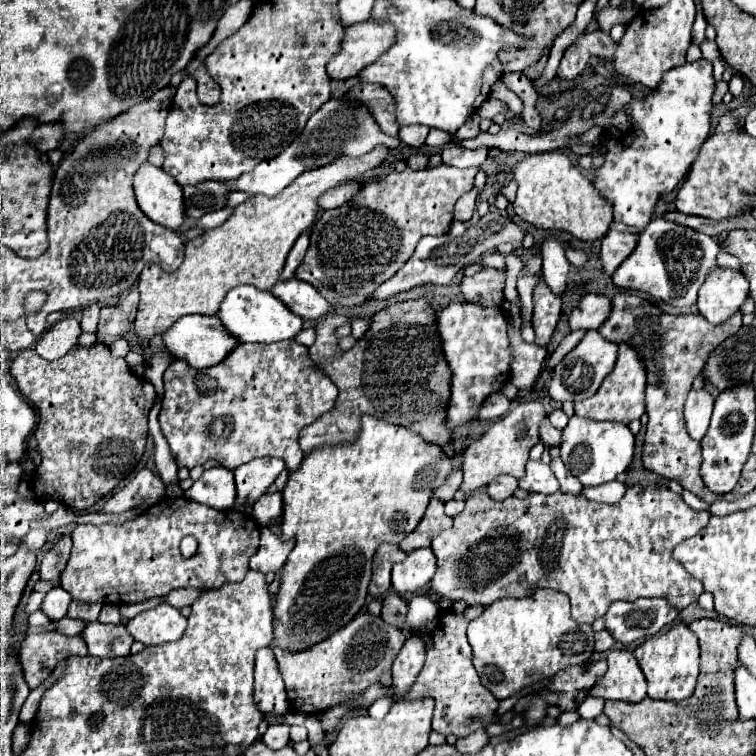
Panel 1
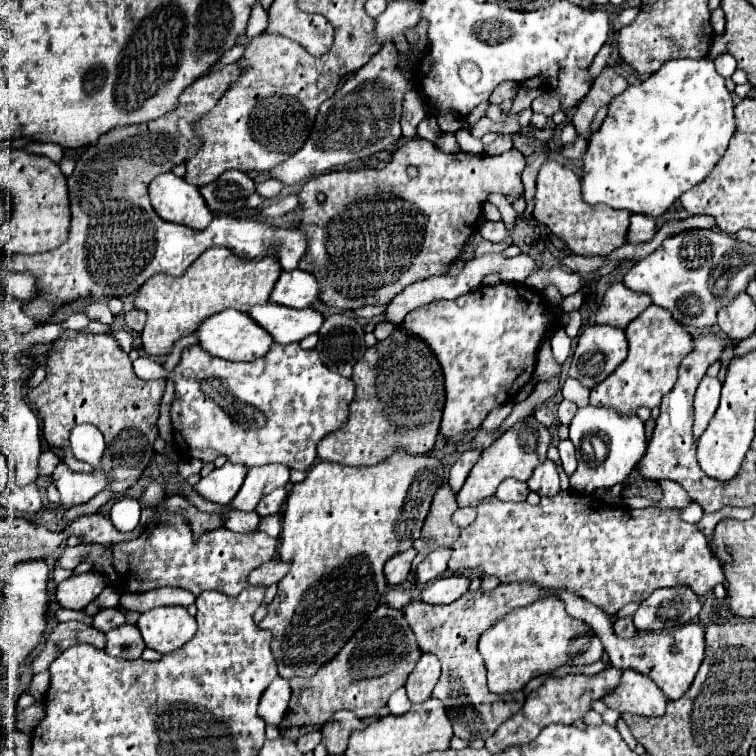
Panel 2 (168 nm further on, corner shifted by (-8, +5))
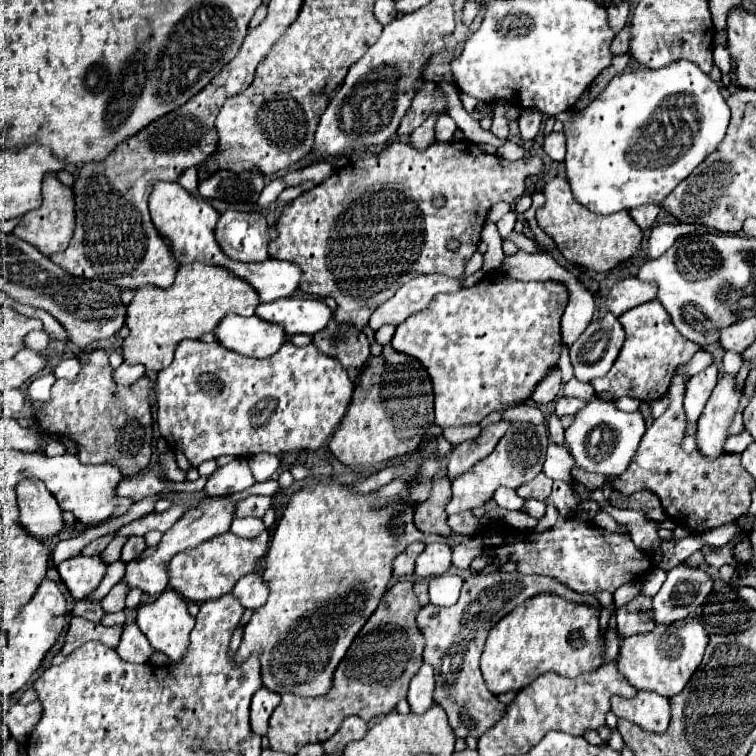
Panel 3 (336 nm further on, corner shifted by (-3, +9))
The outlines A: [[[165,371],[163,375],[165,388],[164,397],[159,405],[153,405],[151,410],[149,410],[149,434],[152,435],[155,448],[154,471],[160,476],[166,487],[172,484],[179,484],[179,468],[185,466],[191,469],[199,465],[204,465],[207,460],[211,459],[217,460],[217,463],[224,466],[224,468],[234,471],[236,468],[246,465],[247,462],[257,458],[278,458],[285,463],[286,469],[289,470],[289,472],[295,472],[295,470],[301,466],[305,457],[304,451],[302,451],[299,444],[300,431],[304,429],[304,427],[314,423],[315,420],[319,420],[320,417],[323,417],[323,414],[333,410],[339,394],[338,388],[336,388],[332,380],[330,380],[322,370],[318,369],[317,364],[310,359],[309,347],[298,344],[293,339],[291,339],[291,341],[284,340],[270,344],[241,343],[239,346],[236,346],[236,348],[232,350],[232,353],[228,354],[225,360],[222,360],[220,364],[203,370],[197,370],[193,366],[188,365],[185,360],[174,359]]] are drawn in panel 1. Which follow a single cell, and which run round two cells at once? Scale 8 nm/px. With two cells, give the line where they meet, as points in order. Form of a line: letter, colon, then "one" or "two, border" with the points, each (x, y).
A: two, border (160, 404), (157, 419), (161, 433), (168, 444), (175, 463), (179, 467)

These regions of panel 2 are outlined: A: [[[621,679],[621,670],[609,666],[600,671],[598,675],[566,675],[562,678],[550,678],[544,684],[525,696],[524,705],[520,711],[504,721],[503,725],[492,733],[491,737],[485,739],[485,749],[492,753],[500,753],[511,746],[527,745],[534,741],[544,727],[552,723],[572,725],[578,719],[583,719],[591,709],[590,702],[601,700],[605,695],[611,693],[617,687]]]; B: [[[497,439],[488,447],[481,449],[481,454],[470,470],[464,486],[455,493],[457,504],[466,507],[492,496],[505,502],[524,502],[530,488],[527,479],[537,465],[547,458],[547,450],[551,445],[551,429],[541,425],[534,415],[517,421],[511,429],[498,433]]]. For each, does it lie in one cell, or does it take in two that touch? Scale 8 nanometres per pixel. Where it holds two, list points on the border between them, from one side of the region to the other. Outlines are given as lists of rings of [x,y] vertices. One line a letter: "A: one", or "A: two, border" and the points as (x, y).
A: one
B: two, border (526, 481), (515, 477), (508, 477), (497, 487), (495, 495)

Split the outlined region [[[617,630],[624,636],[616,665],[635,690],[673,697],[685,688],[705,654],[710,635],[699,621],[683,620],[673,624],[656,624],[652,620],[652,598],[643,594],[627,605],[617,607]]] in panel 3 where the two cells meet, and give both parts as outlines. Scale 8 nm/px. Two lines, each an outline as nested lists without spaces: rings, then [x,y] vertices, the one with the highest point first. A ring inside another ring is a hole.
[[[643,594],[633,597],[627,605],[617,607],[617,630],[621,636],[640,635],[655,630],[656,623],[652,620],[652,598]]]
[[[699,621],[656,624],[655,630],[624,637],[616,665],[635,690],[673,697],[685,688],[705,654],[710,635]]]

